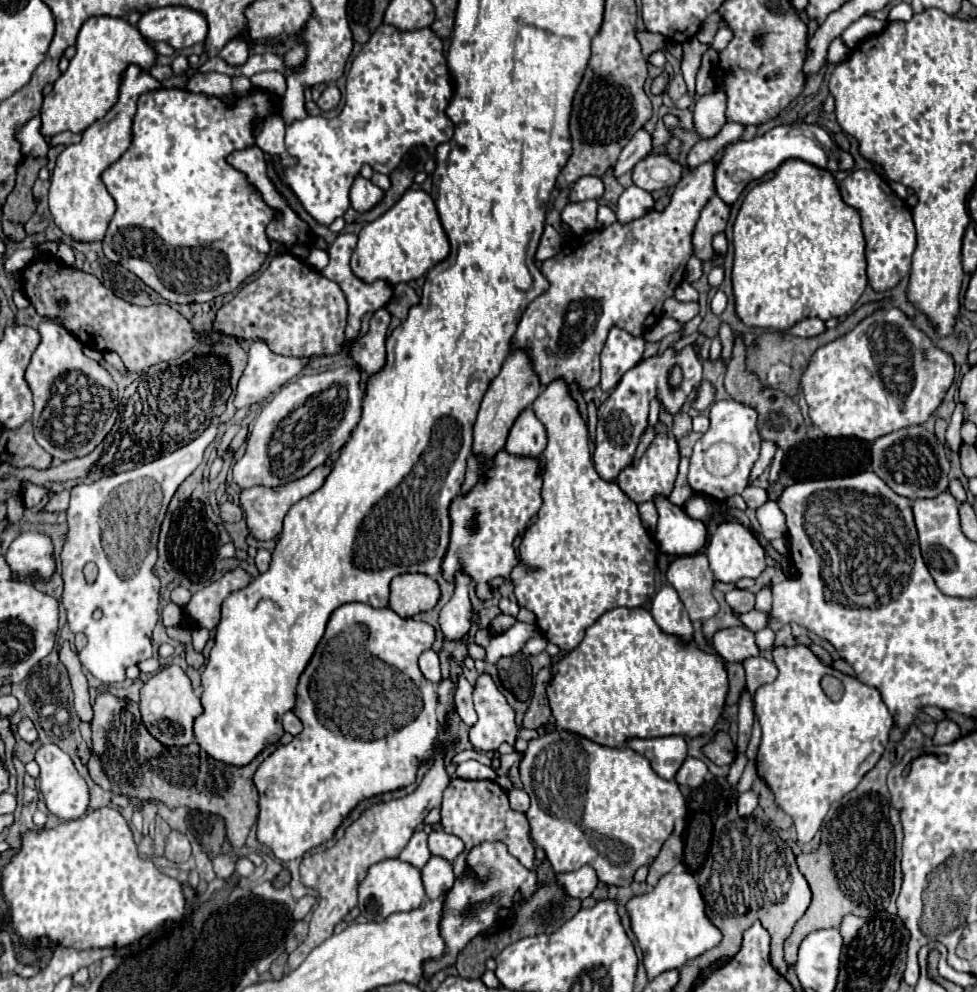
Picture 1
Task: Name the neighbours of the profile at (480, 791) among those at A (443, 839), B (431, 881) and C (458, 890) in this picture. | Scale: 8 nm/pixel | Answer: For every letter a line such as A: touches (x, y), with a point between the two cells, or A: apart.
A: touches (457, 837)
B: touches (453, 869)
C: touches (492, 840)

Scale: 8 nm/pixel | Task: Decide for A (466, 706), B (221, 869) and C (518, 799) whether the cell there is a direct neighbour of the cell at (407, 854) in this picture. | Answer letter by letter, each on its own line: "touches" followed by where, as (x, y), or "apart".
A: apart
B: apart
C: apart

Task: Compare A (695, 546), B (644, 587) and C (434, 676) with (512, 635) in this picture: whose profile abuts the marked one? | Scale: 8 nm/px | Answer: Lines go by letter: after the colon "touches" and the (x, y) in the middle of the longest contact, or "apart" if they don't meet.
A: apart
B: touches (538, 629)
C: apart

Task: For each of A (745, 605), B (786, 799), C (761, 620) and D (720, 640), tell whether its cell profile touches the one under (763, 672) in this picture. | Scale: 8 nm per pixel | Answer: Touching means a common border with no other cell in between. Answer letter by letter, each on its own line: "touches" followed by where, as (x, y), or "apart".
A: apart
B: touches (769, 682)
C: apart
D: touches (750, 657)

